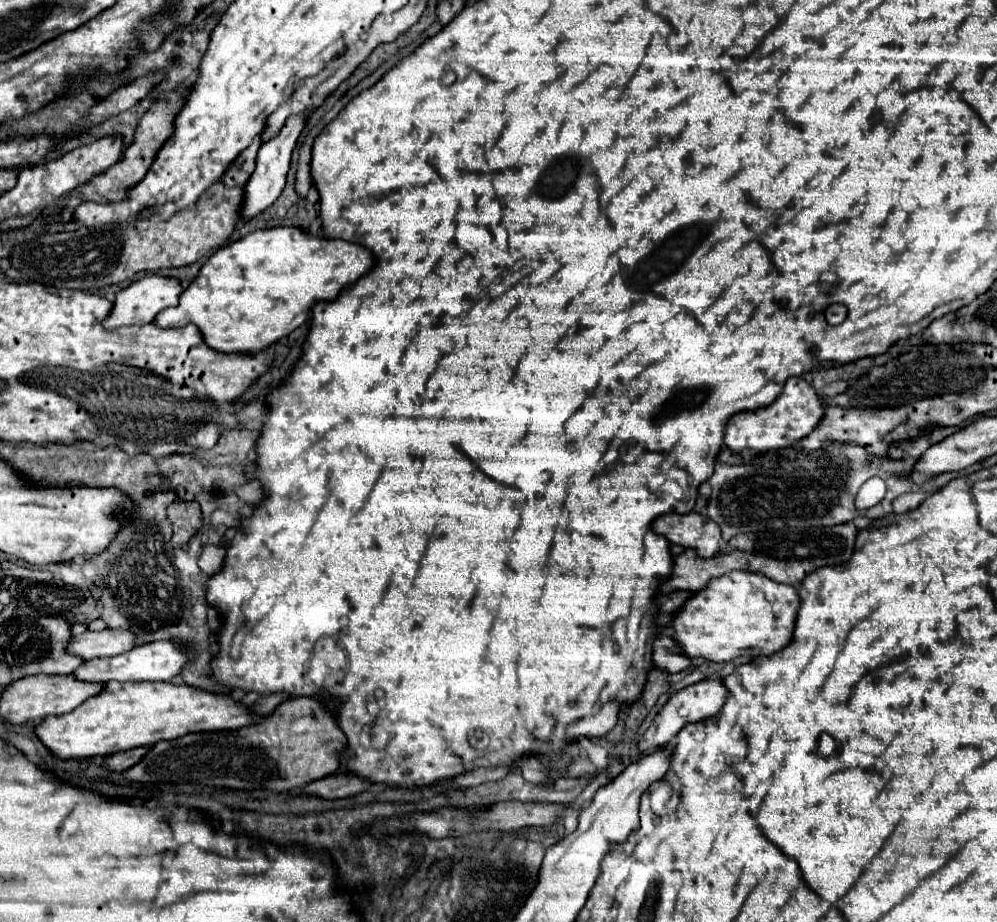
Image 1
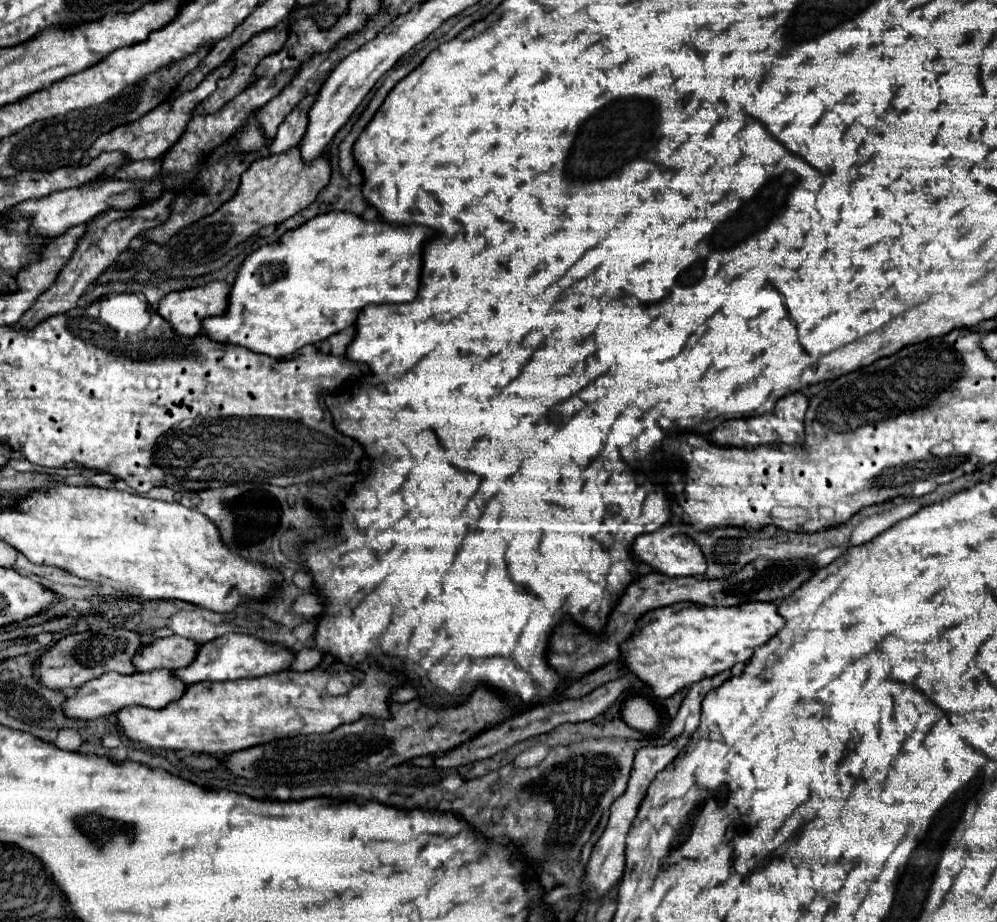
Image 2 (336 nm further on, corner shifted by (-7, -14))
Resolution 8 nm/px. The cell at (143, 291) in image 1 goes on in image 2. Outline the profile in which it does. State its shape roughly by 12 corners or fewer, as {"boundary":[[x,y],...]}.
{"boundary":[[209,282],[161,298],[161,314],[179,336],[227,308],[227,282]]}

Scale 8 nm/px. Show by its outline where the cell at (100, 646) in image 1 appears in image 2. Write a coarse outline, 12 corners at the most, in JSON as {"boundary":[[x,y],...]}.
{"boundary":[[183,636],[153,640],[133,656],[137,672],[191,664],[195,642]]}

